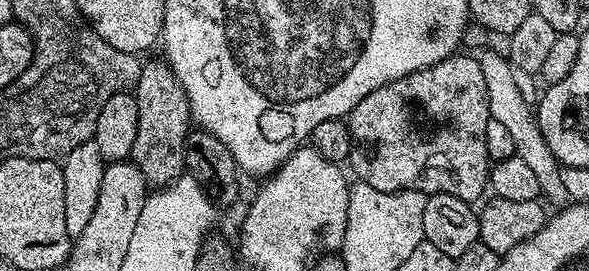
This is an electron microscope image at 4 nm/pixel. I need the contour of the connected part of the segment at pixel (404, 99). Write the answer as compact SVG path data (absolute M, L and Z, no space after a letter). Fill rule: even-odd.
M462 55L449 56L436 62L436 66L388 82L356 102L348 117L351 142L348 164L354 167L358 175L355 177L361 183L385 192L404 192L421 185L431 193L452 194L471 202L487 191L492 164L486 155L484 130L492 117L484 90L484 70L480 70L473 55Z

